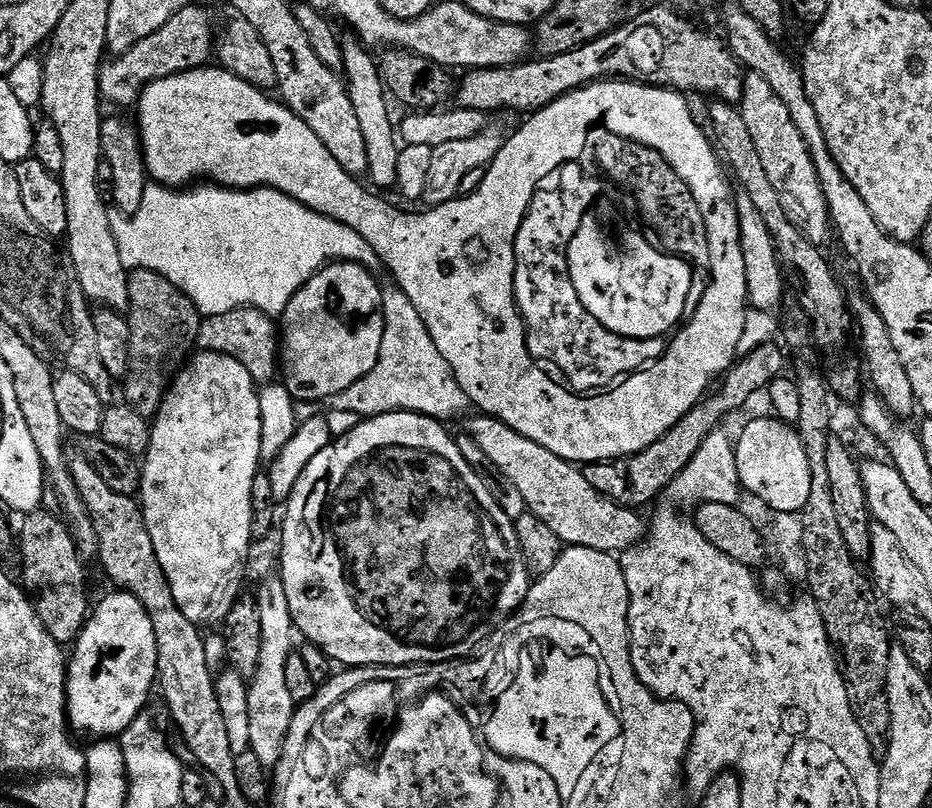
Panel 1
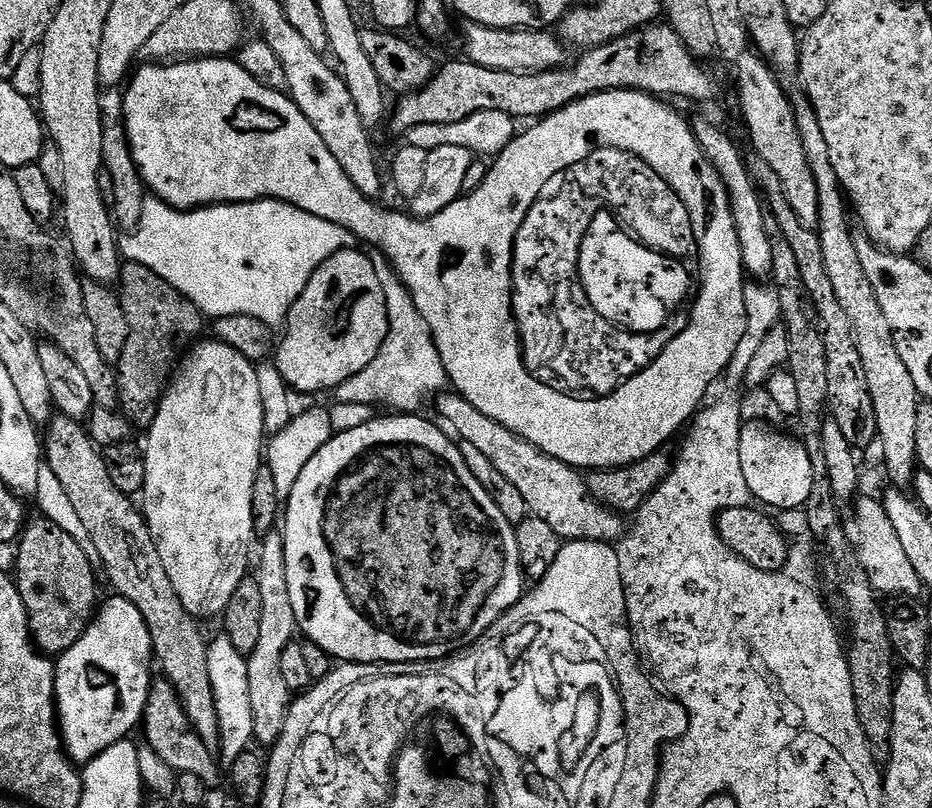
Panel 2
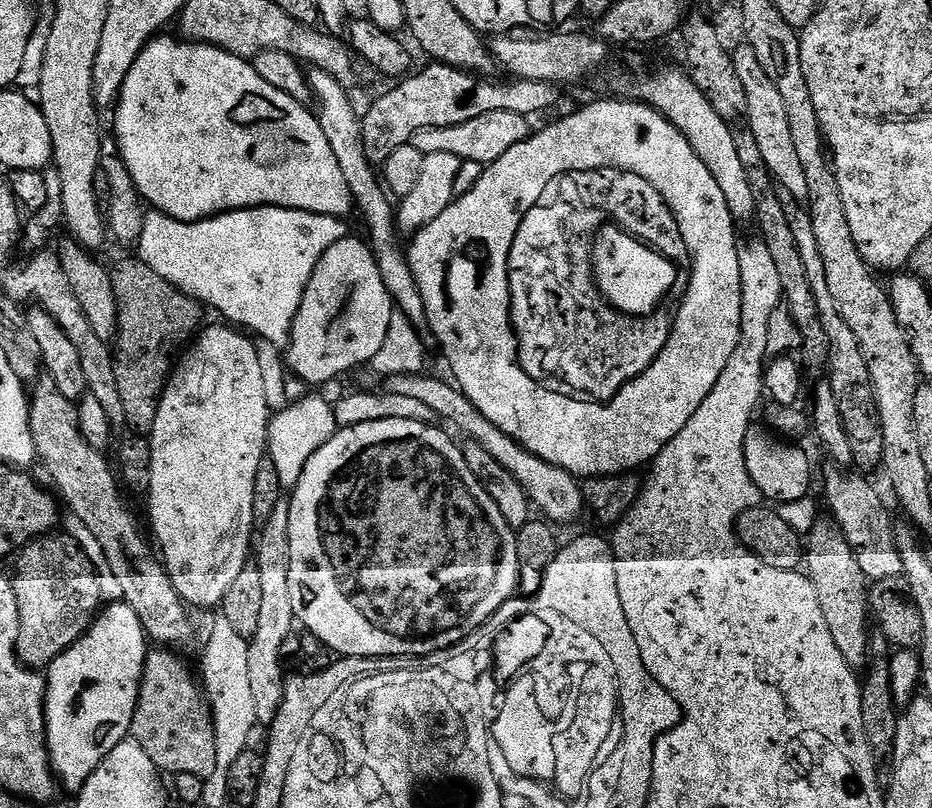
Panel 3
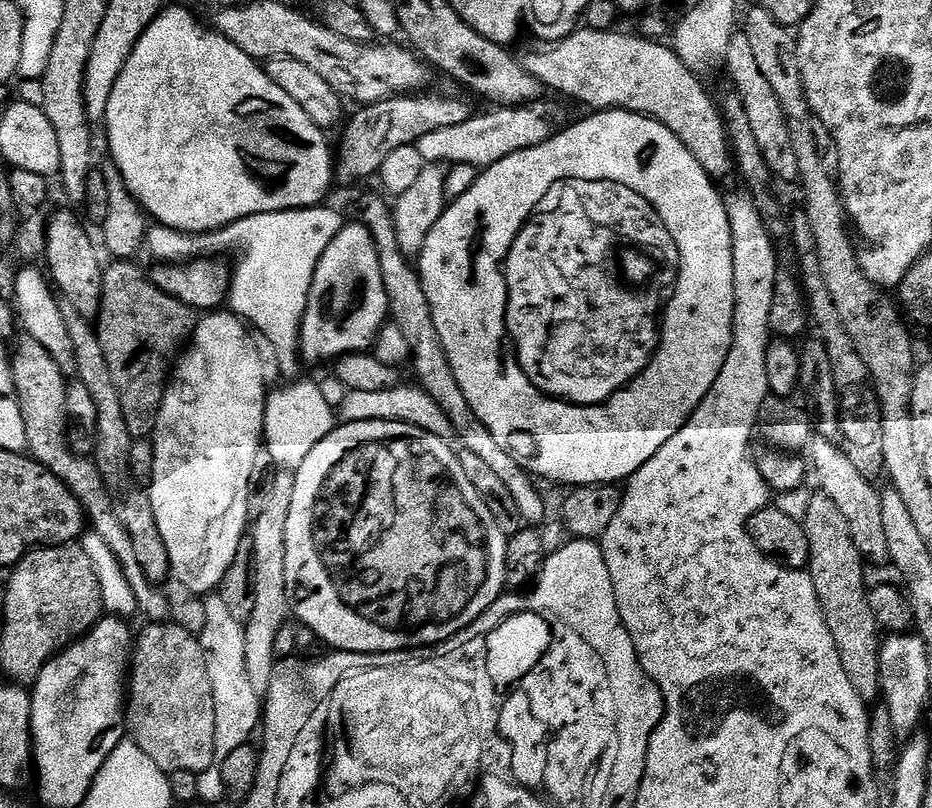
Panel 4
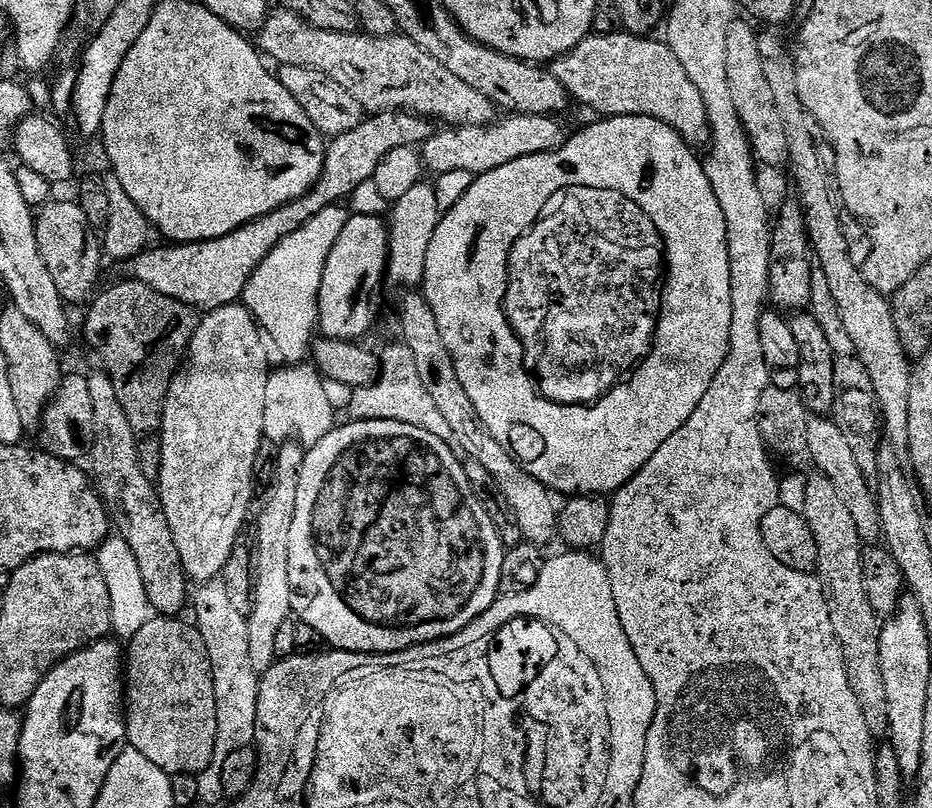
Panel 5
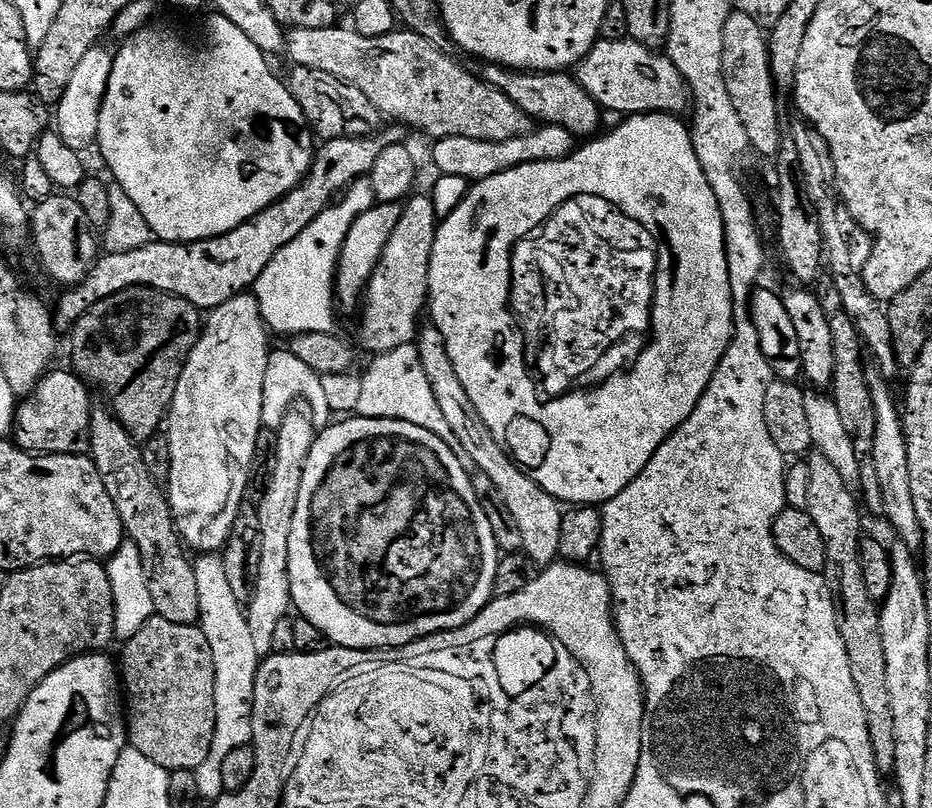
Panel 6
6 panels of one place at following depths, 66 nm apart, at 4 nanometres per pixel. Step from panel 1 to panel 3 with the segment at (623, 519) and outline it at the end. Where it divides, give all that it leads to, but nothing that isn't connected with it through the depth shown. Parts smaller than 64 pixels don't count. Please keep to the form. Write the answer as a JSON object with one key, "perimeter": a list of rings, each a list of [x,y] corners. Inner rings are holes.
{"perimeter":[[[428,375],[385,376],[382,380],[384,384],[382,388],[384,392],[390,394],[402,394],[402,398],[418,398],[418,402],[430,406],[430,410],[434,410],[434,414],[441,421],[449,420],[458,431],[465,432],[463,435],[467,439],[481,444],[492,457],[498,458],[498,466],[506,466],[506,470],[510,470],[510,474],[518,478],[522,490],[526,490],[528,499],[532,501],[533,509],[545,521],[561,526],[560,524],[572,524],[580,515],[585,515],[584,489],[577,477],[538,458],[533,452],[526,451],[516,440],[502,434],[502,430],[498,430],[498,426],[494,426],[494,422],[490,422],[490,418],[486,418],[486,414],[482,414],[482,410],[478,410],[478,406],[474,406],[474,402],[470,402],[470,398],[466,398],[455,383]]]}

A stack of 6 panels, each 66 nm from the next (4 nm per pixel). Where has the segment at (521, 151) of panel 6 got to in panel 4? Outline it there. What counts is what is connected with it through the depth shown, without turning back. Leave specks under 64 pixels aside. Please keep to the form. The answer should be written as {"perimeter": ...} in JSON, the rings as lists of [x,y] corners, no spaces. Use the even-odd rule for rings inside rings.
{"perimeter":[[[500,106],[492,110],[496,112],[484,112],[481,116],[480,113],[474,114],[458,126],[445,126],[443,130],[426,134],[426,138],[418,141],[416,149],[422,154],[425,164],[469,164],[483,170],[502,162],[502,158],[510,158],[510,154],[518,154],[518,150],[538,146],[553,135],[554,128],[536,110],[532,106]]]}

